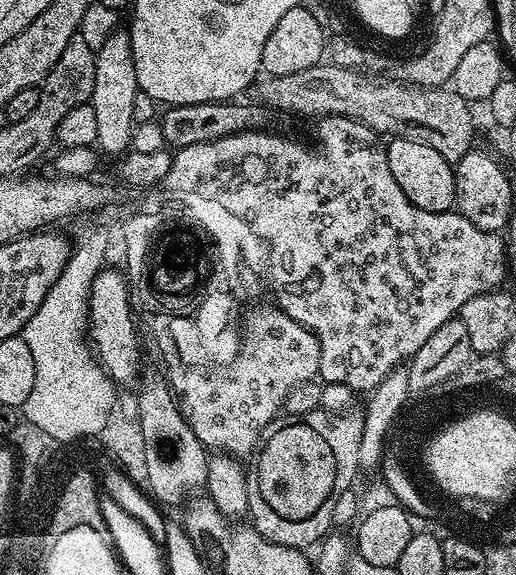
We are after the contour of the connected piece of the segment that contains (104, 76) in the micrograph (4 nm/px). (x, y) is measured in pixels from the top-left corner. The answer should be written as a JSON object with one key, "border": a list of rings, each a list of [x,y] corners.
{"border":[[[117,29],[105,41],[105,45],[95,52],[96,73],[95,85],[89,104],[96,114],[97,142],[107,153],[115,155],[124,154],[132,144],[133,130],[133,104],[135,95],[139,90],[137,69],[133,65],[133,49],[131,48],[131,32],[127,29]]]}

